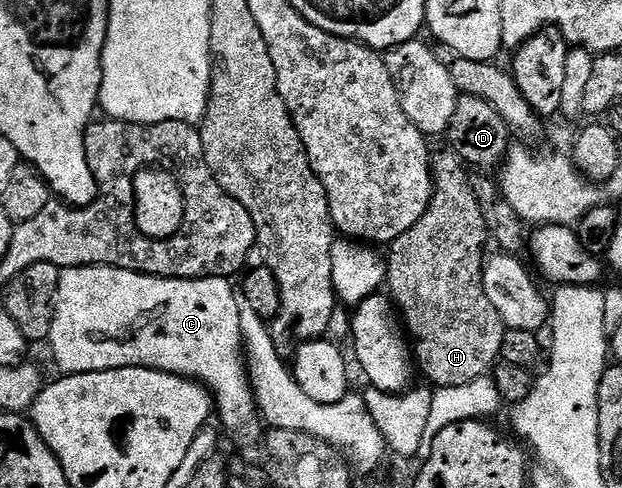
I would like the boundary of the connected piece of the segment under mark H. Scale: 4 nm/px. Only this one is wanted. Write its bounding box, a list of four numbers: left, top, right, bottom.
[386,150,506,388]

